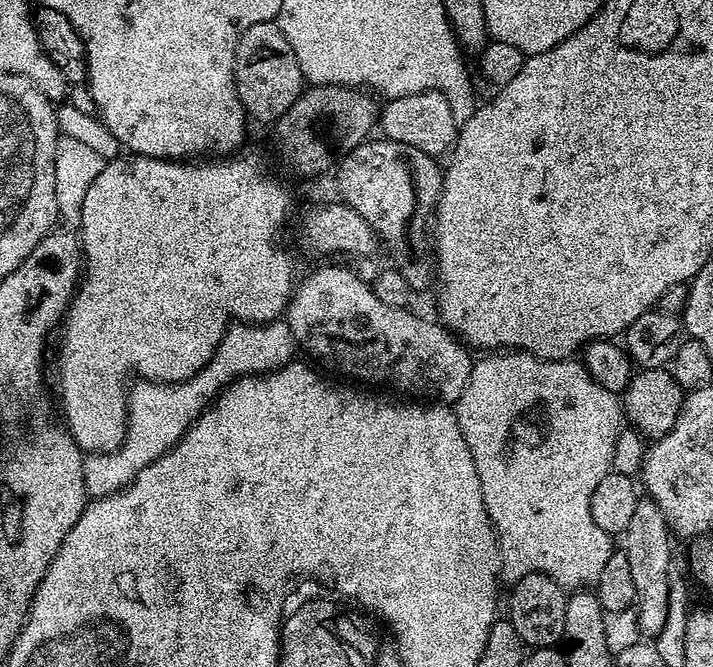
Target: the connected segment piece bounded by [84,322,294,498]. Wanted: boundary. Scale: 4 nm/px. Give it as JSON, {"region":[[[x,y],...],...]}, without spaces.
{"region":[[[236,322],[224,333],[210,362],[197,376],[191,376],[180,384],[154,380],[133,383],[128,394],[128,429],[120,447],[107,454],[85,455],[84,477],[89,497],[99,498],[122,491],[143,468],[150,466],[150,462],[169,452],[233,380],[283,368],[293,359],[292,348],[294,341],[287,323]]]}

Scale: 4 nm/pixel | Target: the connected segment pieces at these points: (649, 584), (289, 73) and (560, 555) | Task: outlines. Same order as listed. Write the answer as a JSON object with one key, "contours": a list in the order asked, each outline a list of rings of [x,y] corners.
{"contours":[[[[641,498],[638,506],[634,506],[630,526],[626,526],[624,531],[622,551],[626,558],[630,558],[630,574],[634,578],[636,625],[648,638],[655,638],[666,623],[667,598],[670,595],[670,580],[674,573],[672,540],[674,541],[674,536],[662,510],[650,498]]],[[[267,20],[258,22],[238,38],[236,57],[234,58],[234,78],[238,98],[242,102],[245,113],[267,126],[286,114],[306,88],[302,70],[298,66],[298,58],[294,58],[294,50],[290,50],[290,42],[286,42],[286,34],[282,34],[279,23]]],[[[515,350],[481,356],[473,363],[468,385],[456,400],[454,411],[476,463],[482,502],[496,533],[503,583],[511,586],[534,571],[554,578],[565,590],[595,585],[602,566],[610,562],[614,540],[594,522],[590,498],[598,482],[613,471],[614,442],[626,420],[621,397],[615,396],[611,387],[600,385],[576,358],[543,360]]]]}

